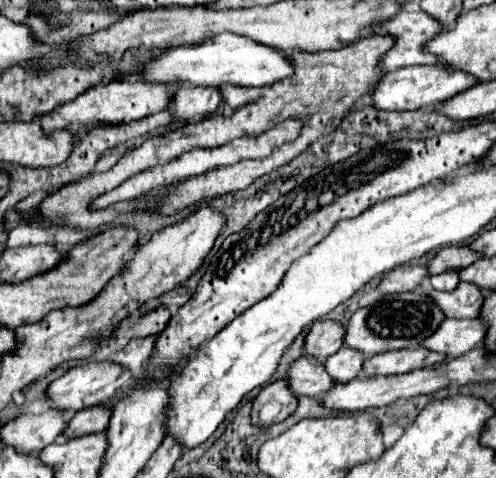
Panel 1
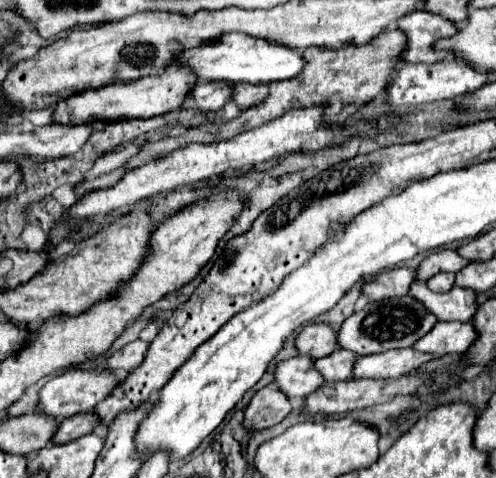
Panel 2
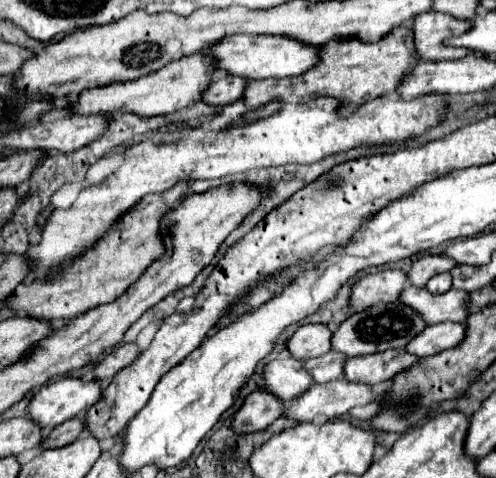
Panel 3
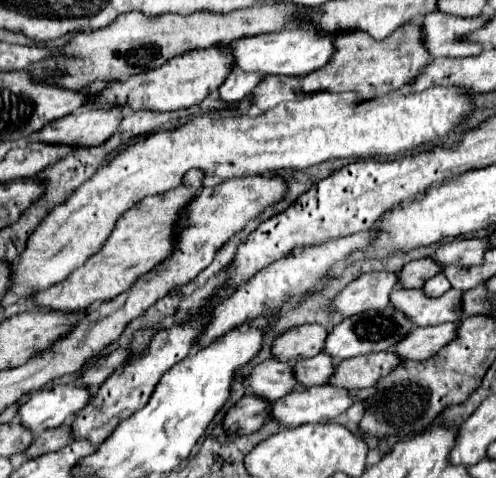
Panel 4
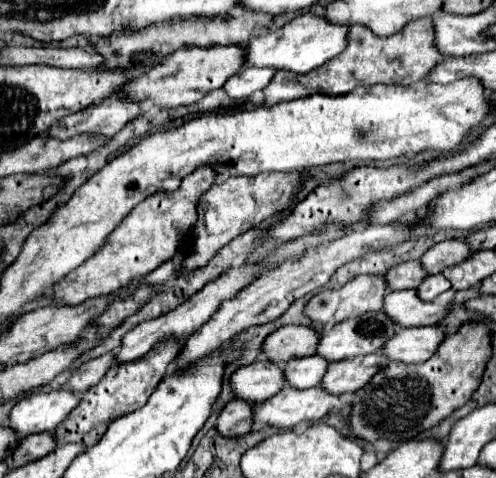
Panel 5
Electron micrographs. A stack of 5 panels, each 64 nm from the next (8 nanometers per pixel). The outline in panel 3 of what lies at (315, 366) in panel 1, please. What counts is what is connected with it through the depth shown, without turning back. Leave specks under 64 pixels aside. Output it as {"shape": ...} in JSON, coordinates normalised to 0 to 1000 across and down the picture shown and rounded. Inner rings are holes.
{"shape":[[[589,745],[548,753],[528,782],[528,812],[544,816],[565,837],[589,837],[633,803],[629,787],[613,774],[613,757]]]}

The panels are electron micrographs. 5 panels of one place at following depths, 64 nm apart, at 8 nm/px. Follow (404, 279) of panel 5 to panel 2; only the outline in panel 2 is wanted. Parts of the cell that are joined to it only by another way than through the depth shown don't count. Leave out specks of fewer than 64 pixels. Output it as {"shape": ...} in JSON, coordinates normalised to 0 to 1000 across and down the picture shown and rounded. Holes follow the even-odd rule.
{"shape":[[[899,519],[899,523],[887,523],[887,527],[871,527],[843,556],[843,586],[859,590],[863,582],[871,582],[883,569],[923,569],[940,552],[948,552],[948,544],[935,544],[935,536],[927,536],[911,519]]]}

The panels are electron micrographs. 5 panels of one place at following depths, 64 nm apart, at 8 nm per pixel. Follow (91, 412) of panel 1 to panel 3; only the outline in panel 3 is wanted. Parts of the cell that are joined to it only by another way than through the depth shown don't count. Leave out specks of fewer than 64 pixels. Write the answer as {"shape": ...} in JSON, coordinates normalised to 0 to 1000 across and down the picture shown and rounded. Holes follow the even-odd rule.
{"shape":[[[161,870],[113,891],[85,925],[85,937],[121,937],[149,925],[169,904],[169,879]]]}

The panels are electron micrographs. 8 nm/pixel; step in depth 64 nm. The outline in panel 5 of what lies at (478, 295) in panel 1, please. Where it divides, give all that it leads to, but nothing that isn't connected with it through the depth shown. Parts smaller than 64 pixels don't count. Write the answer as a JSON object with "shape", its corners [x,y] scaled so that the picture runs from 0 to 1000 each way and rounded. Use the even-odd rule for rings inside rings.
{"shape":[[[907,603],[883,623],[859,632],[839,619],[839,607],[782,611],[774,623],[774,653],[815,686],[871,682],[871,678],[883,678],[899,661],[915,615],[919,607]]]}

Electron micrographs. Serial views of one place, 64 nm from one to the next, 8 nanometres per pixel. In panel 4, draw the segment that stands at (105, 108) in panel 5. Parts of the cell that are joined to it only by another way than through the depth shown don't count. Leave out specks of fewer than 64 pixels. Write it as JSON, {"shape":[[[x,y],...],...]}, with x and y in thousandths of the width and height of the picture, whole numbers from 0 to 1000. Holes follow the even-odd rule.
{"shape":[[[242,226],[226,230],[161,230],[141,243],[125,243],[105,259],[93,259],[81,276],[69,276],[56,297],[89,297],[117,305],[202,305],[226,285],[246,251]]]}

